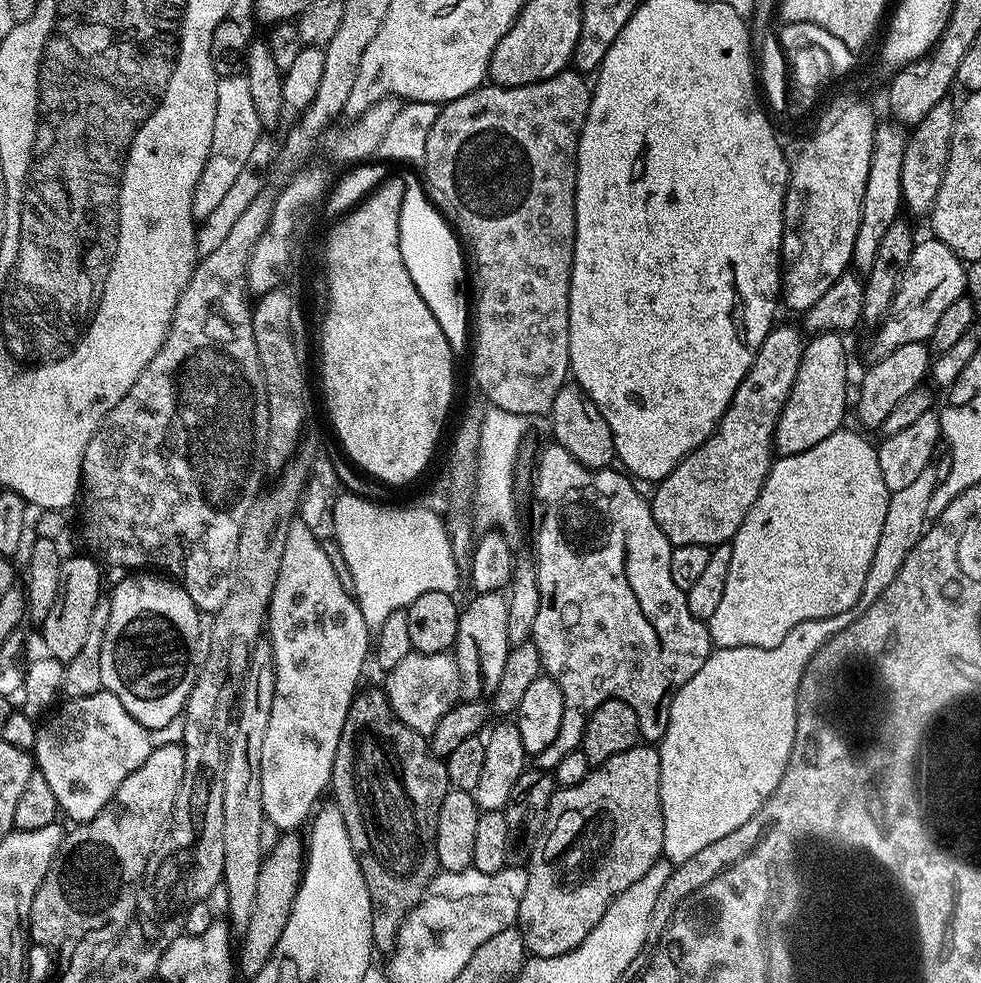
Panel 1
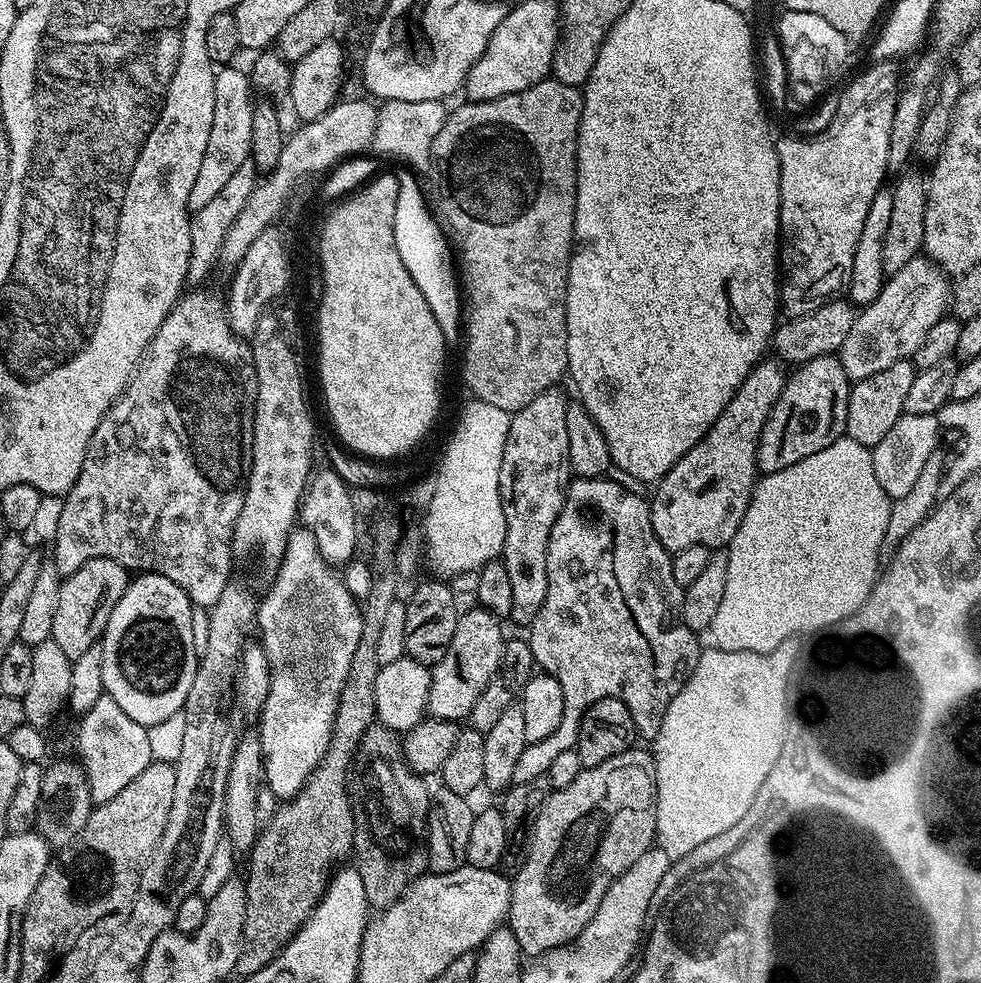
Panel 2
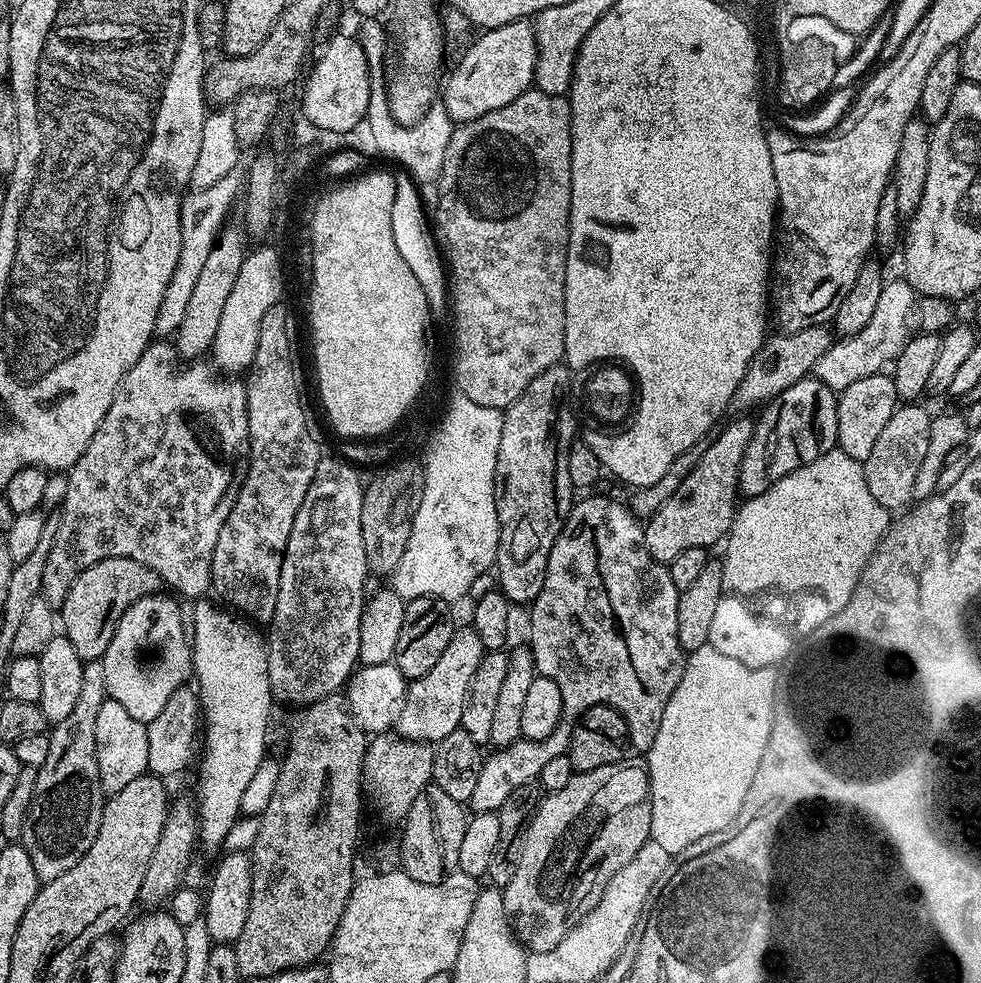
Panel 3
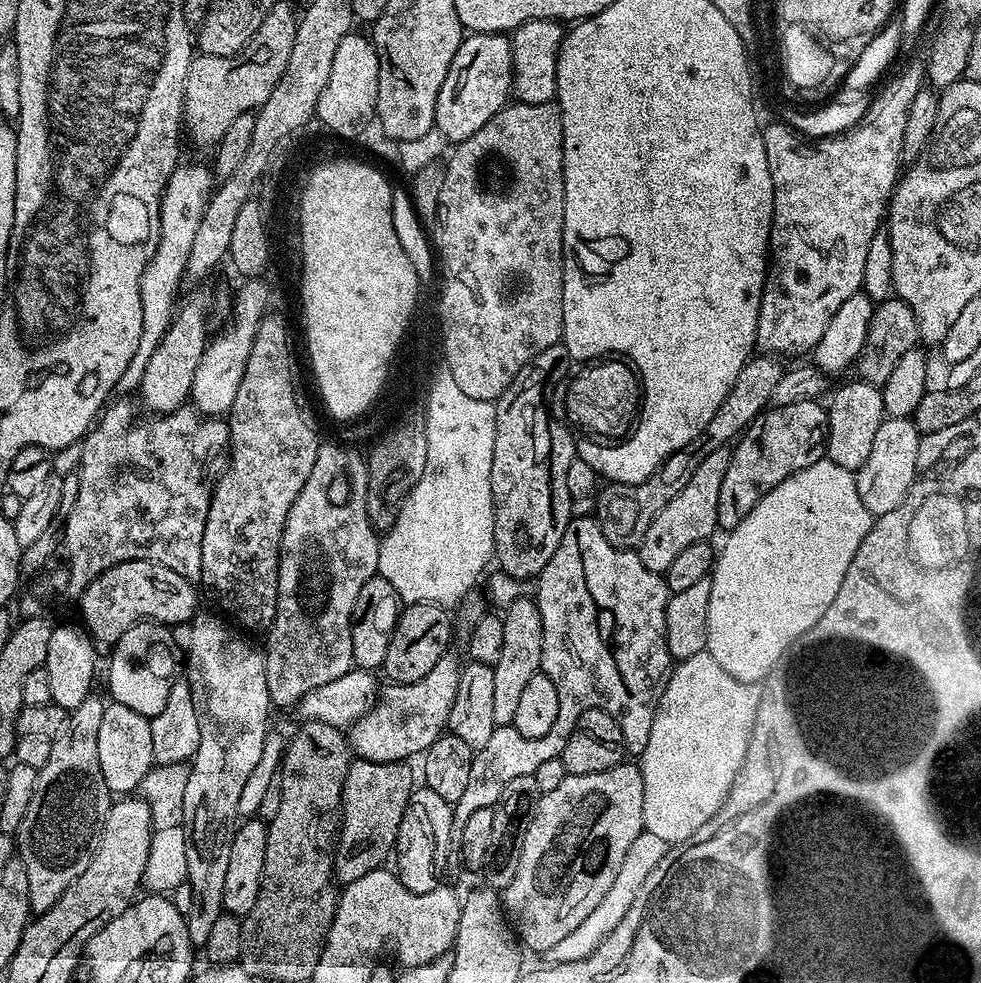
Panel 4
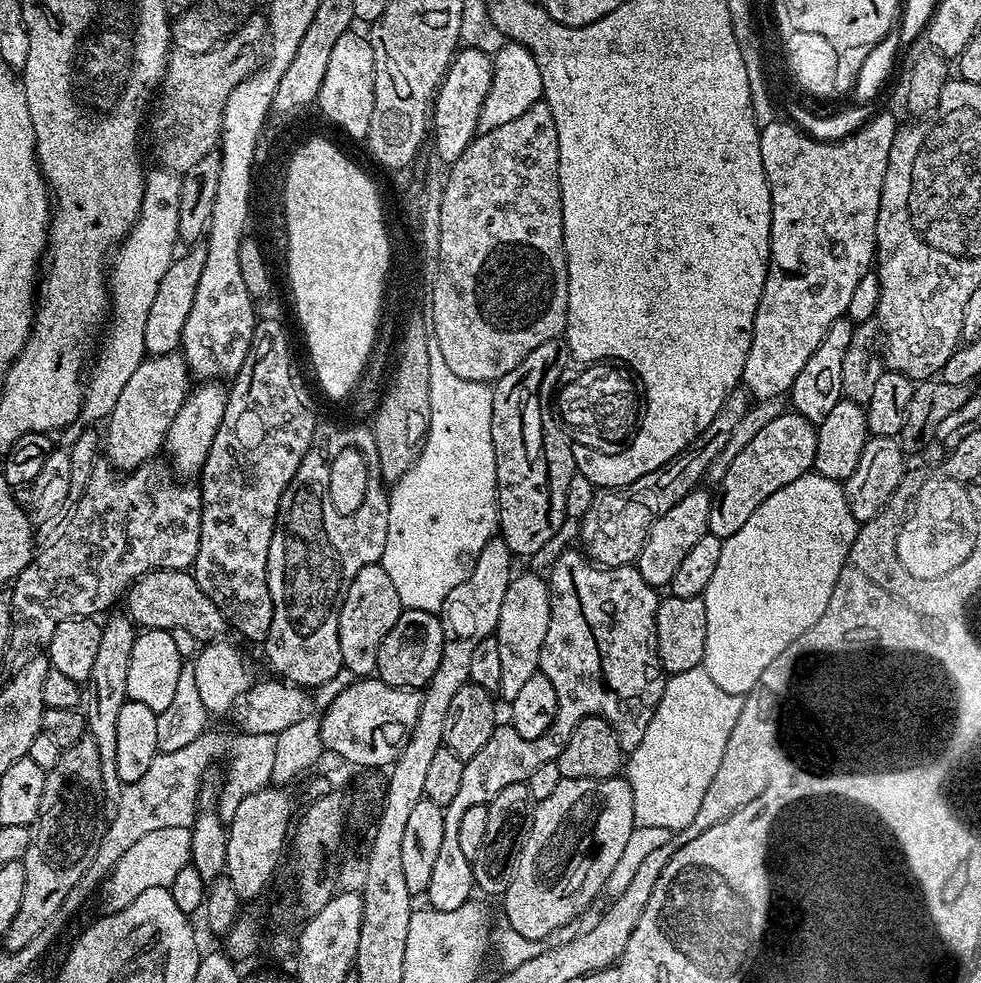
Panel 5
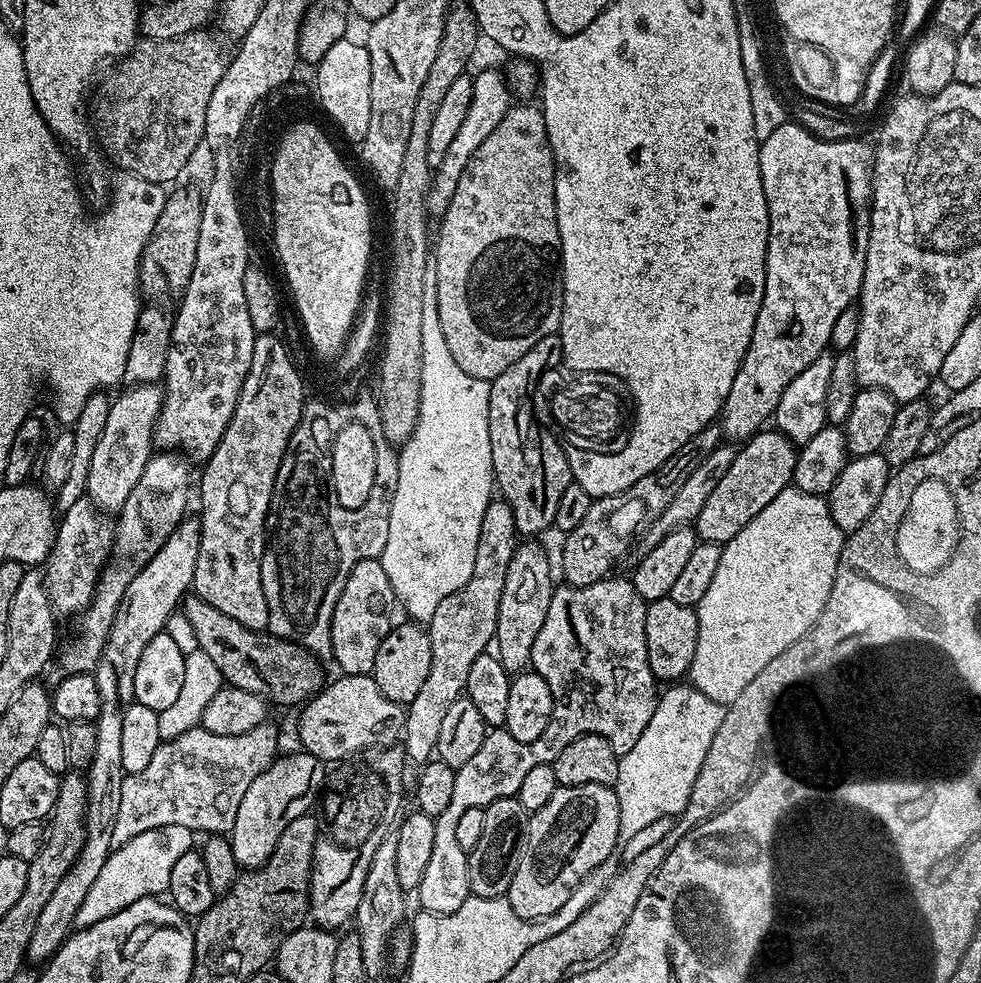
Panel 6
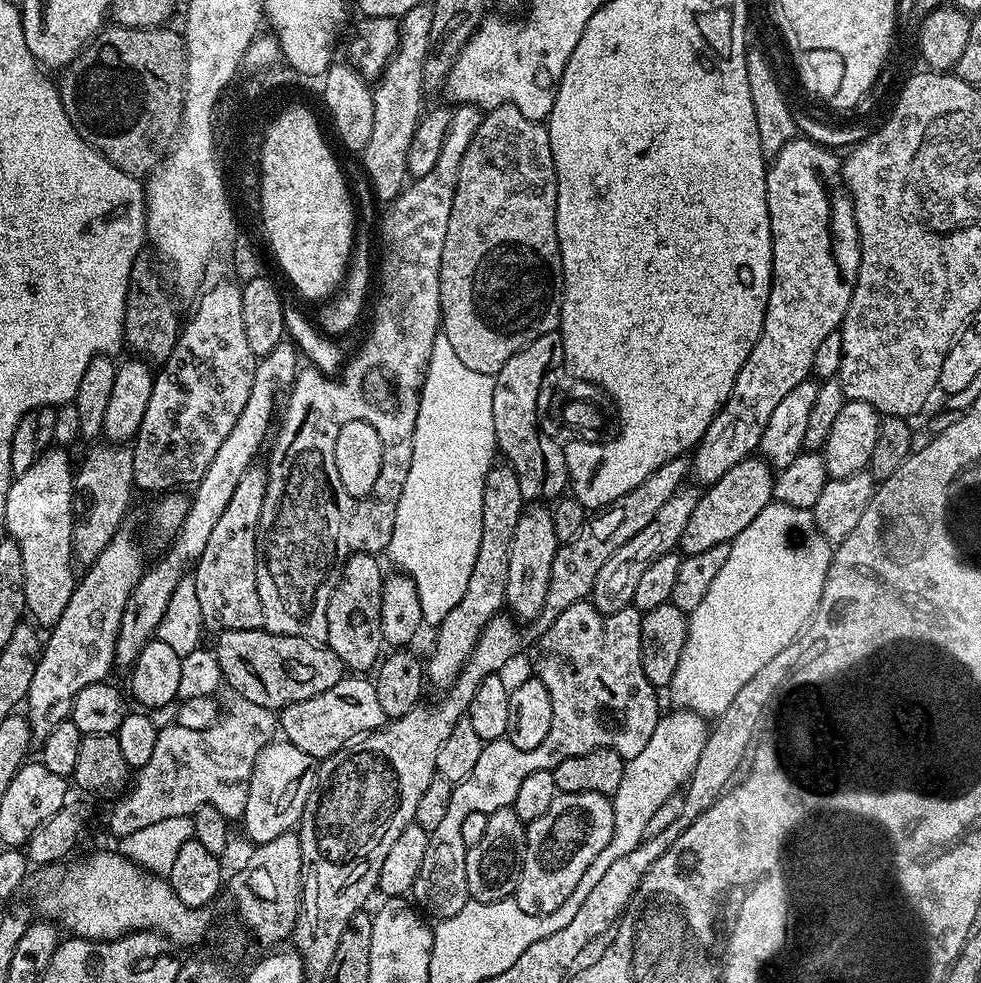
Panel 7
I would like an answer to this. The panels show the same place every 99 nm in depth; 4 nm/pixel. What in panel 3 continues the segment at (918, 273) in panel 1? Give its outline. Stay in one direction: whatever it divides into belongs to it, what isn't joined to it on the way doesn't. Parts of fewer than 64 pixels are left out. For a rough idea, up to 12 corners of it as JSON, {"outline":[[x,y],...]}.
{"outline":[[885,283],[869,323],[833,341],[812,374],[838,394],[891,365],[912,338],[917,295]]}

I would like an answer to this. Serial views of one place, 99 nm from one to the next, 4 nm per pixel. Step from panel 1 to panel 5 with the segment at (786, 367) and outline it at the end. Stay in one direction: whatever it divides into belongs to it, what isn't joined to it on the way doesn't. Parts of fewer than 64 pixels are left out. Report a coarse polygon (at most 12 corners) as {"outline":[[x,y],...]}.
{"outline":[[698,486],[650,526],[634,567],[657,590],[708,531]]}

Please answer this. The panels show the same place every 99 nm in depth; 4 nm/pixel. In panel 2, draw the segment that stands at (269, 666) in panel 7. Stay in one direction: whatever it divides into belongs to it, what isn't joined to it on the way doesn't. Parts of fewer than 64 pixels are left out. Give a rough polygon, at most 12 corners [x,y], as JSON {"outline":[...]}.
{"outline":[[110,558],[63,577],[52,639],[69,660],[103,637],[130,583]]}

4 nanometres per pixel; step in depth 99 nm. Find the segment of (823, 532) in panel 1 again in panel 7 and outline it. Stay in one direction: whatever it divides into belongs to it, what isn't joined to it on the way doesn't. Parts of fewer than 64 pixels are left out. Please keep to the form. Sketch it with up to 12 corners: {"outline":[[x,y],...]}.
{"outline":[[770,503],[688,616],[677,709],[718,718],[799,641],[833,545]]}

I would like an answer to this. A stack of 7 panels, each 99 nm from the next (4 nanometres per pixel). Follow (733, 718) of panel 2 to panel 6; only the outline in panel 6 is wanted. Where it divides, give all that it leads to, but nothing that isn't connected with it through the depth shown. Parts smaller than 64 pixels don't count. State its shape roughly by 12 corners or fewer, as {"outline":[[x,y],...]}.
{"outline":[[680,682],[620,757],[621,841],[686,810],[725,705]]}

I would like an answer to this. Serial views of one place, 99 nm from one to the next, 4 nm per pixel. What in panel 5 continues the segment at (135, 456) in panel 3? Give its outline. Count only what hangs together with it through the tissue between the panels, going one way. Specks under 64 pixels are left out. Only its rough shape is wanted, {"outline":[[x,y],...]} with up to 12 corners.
{"outline":[[97,467],[11,585],[12,643],[47,646],[157,568],[188,570],[199,487]]}

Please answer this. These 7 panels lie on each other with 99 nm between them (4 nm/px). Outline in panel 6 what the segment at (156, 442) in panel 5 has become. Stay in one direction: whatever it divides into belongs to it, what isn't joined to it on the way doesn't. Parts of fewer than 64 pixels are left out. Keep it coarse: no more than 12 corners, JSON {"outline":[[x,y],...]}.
{"outline":[[138,384],[110,403],[87,499],[119,513],[153,453],[164,392]]}

